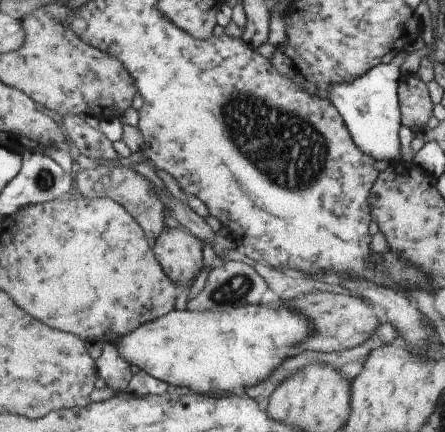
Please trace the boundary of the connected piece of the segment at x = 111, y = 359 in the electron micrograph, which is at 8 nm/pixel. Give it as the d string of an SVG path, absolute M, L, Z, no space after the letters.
M105 342L102 346L102 353L97 359L97 368L99 368L101 378L105 378L109 386L115 384L113 386L115 391L128 391L129 383L133 378L130 363L119 354L114 343Z

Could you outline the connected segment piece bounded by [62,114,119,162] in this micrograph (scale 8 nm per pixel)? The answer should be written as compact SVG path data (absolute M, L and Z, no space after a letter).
M65 114L62 120L70 140L80 154L109 162L115 162L119 158L113 141L109 140L101 130L89 126L81 116Z

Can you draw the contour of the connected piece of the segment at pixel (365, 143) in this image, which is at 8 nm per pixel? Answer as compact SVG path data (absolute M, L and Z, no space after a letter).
M405 48L396 52L393 60L387 64L378 64L364 75L351 80L331 84L327 96L331 104L341 115L341 120L348 127L349 136L357 148L371 156L371 160L387 161L388 163L402 161L398 130L400 126L400 108L397 98L397 85L402 77L399 66L405 60Z

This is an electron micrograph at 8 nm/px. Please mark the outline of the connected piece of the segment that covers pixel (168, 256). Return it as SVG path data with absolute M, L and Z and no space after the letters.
M185 225L184 228L167 228L152 243L165 274L168 274L178 287L190 288L203 269L205 254L201 239L193 236L188 225Z

